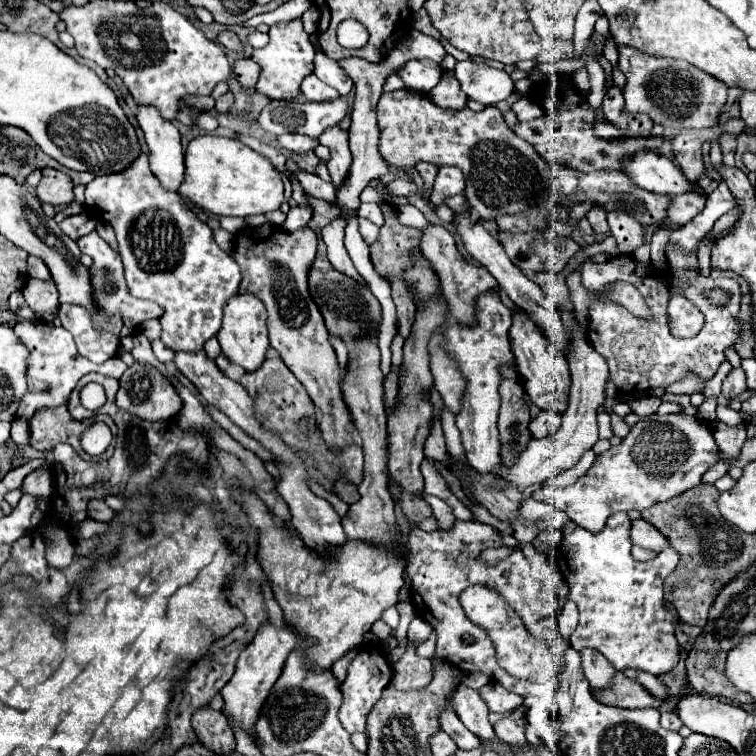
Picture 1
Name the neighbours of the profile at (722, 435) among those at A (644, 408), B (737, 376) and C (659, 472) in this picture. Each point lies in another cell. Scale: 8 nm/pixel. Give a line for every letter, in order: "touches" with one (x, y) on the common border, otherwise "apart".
A: apart
B: apart
C: touches (716, 442)

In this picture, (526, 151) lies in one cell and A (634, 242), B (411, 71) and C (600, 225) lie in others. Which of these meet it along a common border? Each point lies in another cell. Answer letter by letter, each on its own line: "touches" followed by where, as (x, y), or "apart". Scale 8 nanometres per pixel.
A: touches (629, 215)
B: touches (417, 91)
C: touches (601, 208)

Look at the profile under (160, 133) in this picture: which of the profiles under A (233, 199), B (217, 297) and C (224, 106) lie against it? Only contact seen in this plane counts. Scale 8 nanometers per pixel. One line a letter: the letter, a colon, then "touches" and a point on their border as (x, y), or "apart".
A: touches (183, 173)
B: touches (158, 179)
C: apart

